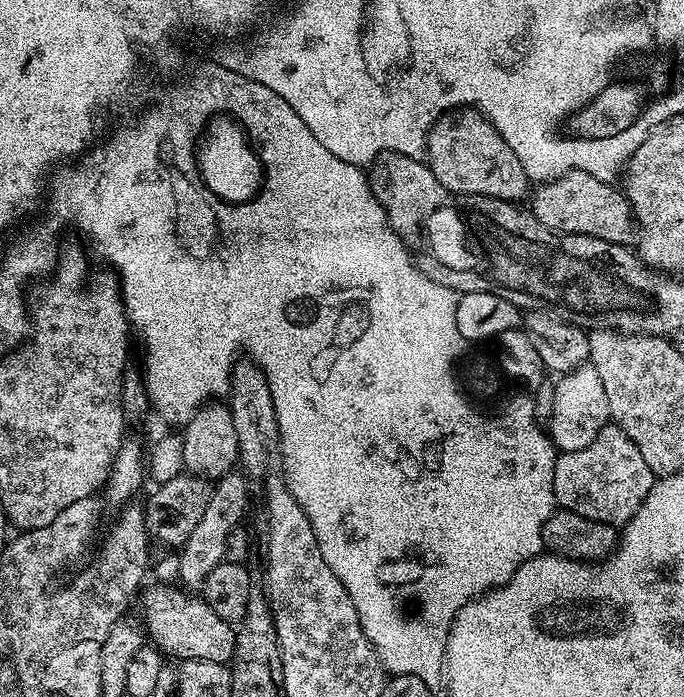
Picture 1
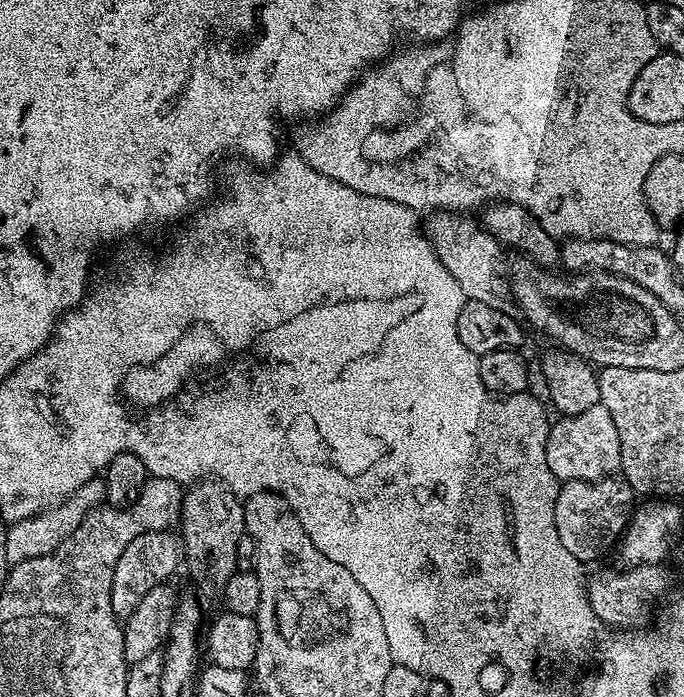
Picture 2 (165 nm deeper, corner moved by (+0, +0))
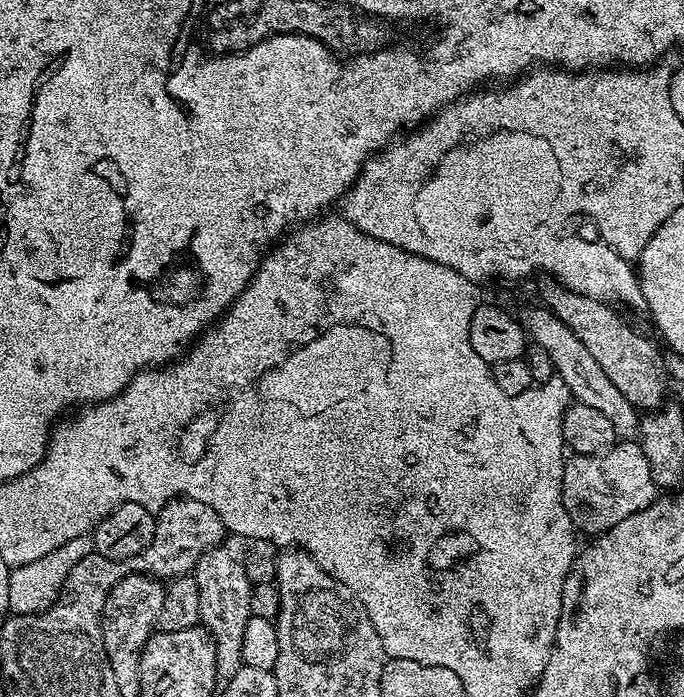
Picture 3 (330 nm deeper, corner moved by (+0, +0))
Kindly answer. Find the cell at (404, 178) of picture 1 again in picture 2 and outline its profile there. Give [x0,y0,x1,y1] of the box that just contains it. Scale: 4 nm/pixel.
[426,211,514,312]

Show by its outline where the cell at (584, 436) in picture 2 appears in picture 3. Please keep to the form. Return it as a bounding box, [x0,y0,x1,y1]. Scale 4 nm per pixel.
[562,440,658,534]

